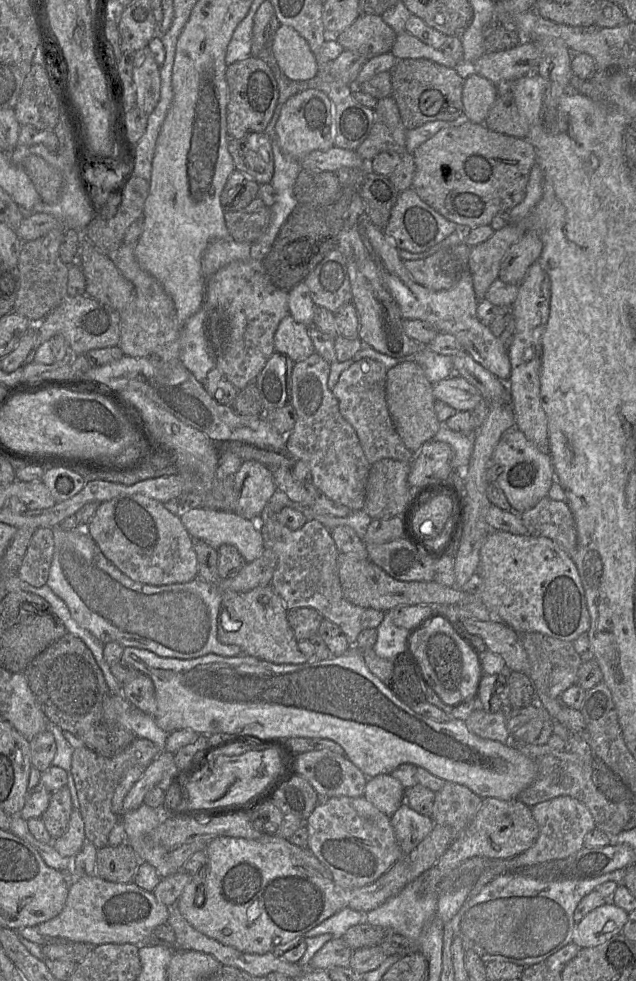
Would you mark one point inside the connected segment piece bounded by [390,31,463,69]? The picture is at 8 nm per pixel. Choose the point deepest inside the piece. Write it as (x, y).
(406, 45)

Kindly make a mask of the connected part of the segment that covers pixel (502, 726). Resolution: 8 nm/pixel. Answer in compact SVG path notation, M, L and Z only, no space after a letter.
M481 708L475 709L465 720L470 732L484 739L510 744L510 733L506 727L505 711L487 713Z

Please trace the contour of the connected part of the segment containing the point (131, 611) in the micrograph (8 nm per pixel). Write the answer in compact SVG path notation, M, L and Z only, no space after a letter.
M52 528L54 551L46 585L68 607L78 625L89 631L104 645L116 642L123 648L134 647L155 653L160 657L195 659L207 654L235 657L243 653L236 645L221 643L217 638L217 618L221 606L221 592L217 584L197 576L186 583L152 586L135 582L118 570L101 553L84 528L64 530Z

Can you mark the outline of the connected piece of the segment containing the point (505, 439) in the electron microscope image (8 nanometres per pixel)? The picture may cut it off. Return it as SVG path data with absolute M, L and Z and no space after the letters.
M517 428L509 430L500 439L493 451L491 465L502 467L495 482L518 514L531 509L542 498L548 496L549 489L555 481L550 454L541 452Z

